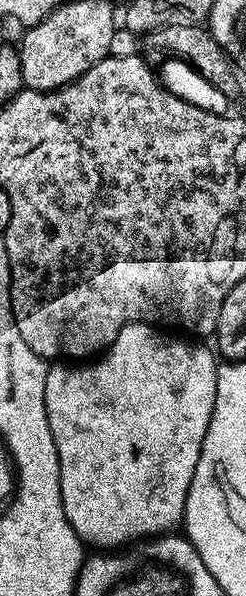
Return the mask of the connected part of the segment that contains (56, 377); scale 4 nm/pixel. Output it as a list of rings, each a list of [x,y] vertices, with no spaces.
[[[126,324],[106,352],[94,362],[87,362],[82,366],[55,362],[48,367],[45,378],[45,414],[49,430],[53,434],[53,442],[57,446],[61,474],[61,502],[65,518],[69,518],[73,530],[84,545],[91,547],[92,544],[92,549],[95,550],[119,550],[148,538],[174,533],[182,525],[189,486],[193,482],[193,470],[197,470],[197,458],[201,458],[205,430],[209,430],[217,398],[217,356],[212,349],[211,353],[203,344],[206,343],[192,342],[175,334],[164,334],[158,327],[150,324]]]

